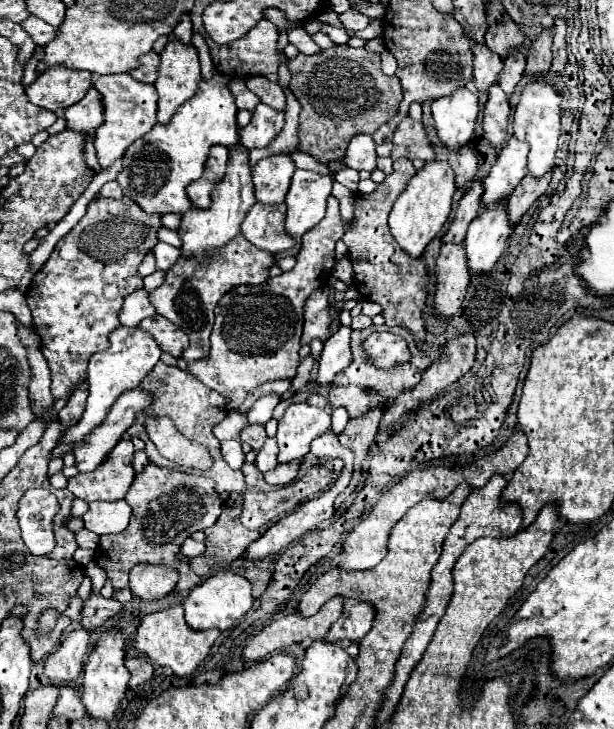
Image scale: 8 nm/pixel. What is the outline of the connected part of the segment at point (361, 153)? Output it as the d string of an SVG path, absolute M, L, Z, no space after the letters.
M364 133L364 135L352 137L344 161L348 167L356 171L372 173L376 169L376 145L374 145L372 135Z

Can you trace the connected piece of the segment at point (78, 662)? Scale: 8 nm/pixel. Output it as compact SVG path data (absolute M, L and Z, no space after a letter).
M78 629L66 635L60 649L54 651L44 663L44 677L54 685L72 683L80 677L84 669L84 659L88 655L90 635L86 629Z

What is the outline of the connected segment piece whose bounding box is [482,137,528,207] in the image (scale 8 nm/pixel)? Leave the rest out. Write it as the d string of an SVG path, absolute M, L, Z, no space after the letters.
M510 139L504 149L498 153L498 159L494 167L490 169L488 177L482 181L484 193L482 193L482 205L488 207L492 203L504 203L508 201L510 193L520 185L522 177L526 177L526 155L528 147L526 143L518 139Z

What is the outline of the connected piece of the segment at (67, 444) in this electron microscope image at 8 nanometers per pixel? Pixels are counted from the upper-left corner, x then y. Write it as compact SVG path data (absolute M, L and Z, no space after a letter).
M118 327L116 331L112 331L110 333L110 347L94 353L88 363L88 391L90 391L90 395L86 399L86 411L76 425L72 425L64 431L64 435L60 437L54 451L50 451L50 461L64 457L66 453L72 453L74 445L86 441L86 437L106 419L114 401L118 401L118 397L124 391L138 387L144 381L144 377L150 373L150 369L154 369L154 365L160 361L160 355L162 355L162 351L156 345L156 341L148 333L140 331L138 327Z

